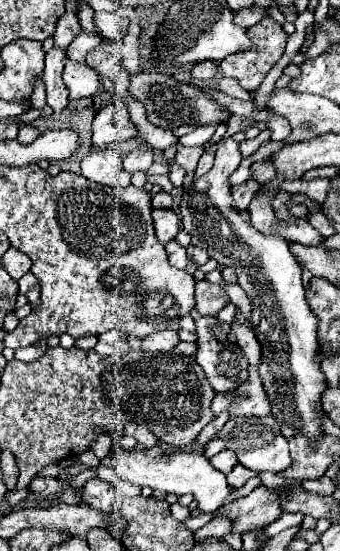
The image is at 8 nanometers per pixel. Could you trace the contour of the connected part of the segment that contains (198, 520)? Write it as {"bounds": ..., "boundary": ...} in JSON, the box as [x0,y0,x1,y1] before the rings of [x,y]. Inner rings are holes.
{"bounds":[183,513,213,531],"boundary":[[[191,513],[185,521],[183,521],[183,527],[189,529],[189,531],[197,531],[201,529],[205,523],[209,523],[213,518],[213,513]]]}

